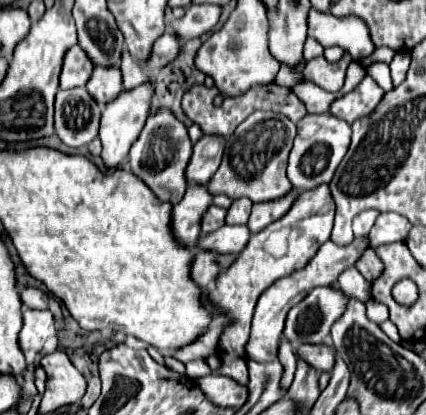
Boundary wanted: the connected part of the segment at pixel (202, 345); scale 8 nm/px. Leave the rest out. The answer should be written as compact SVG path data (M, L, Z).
M217 311L213 323L209 325L209 329L207 329L195 343L191 343L191 345L175 351L173 357L179 359L179 361L183 361L183 363L189 363L189 361L193 361L193 359L207 357L207 355L215 353L217 343L219 343L219 337L221 337L221 329L227 327L225 323L227 323L227 319L225 319L223 311Z

